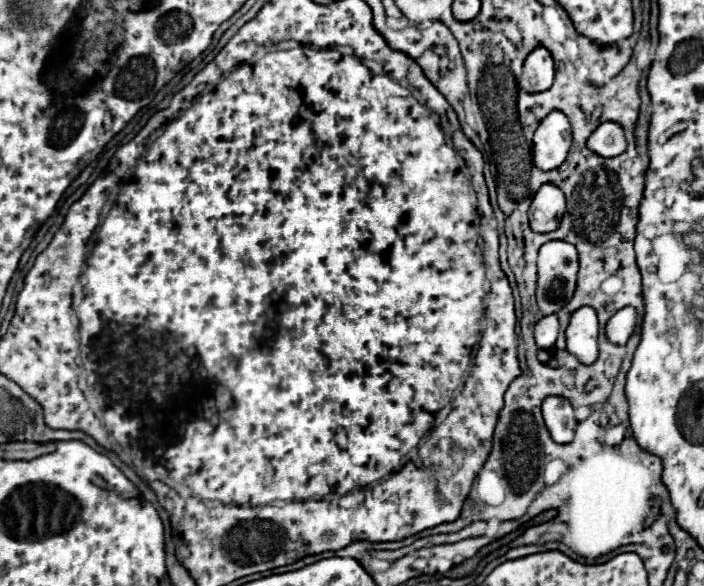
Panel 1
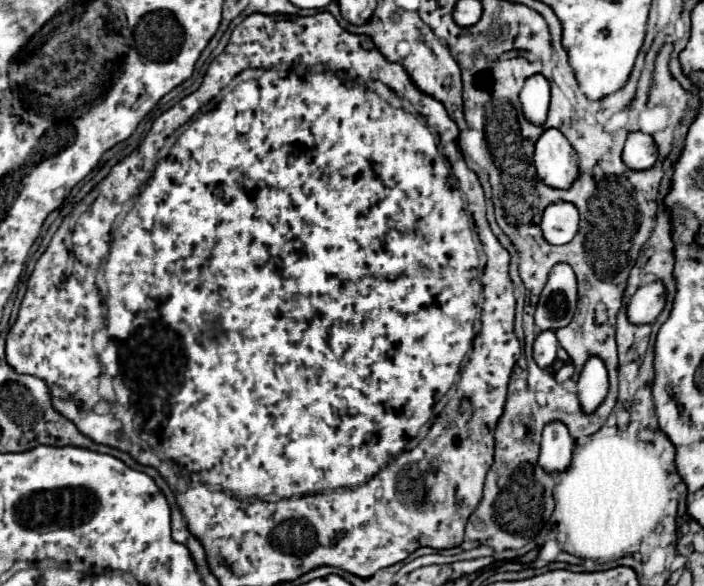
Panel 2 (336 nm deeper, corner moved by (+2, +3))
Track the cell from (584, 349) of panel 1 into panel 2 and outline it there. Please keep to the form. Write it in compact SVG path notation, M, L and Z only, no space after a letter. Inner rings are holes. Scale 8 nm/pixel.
M590 357L578 379L578 399L584 413L594 413L608 393L608 373L598 357Z

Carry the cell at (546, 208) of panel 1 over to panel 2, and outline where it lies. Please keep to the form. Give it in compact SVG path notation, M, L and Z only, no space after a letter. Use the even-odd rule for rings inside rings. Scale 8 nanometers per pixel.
M552 203L542 217L544 239L550 245L566 245L578 233L580 215L572 203Z

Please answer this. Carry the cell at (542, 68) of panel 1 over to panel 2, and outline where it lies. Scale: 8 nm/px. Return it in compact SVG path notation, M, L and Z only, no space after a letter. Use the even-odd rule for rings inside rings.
M532 75L526 79L524 89L520 91L520 101L524 109L524 117L534 123L542 125L548 115L548 103L550 103L550 83L542 75Z

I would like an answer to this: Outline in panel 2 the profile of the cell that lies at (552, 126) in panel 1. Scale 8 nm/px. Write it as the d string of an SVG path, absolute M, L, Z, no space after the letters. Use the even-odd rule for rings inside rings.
M546 129L540 135L534 165L542 183L554 189L570 189L570 185L578 179L576 153L558 129Z

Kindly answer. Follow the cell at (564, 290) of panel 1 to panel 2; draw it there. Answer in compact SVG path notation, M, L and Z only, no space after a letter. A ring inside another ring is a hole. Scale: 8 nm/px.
M568 263L552 267L548 283L536 305L536 325L540 331L556 331L566 327L576 311L576 275Z

